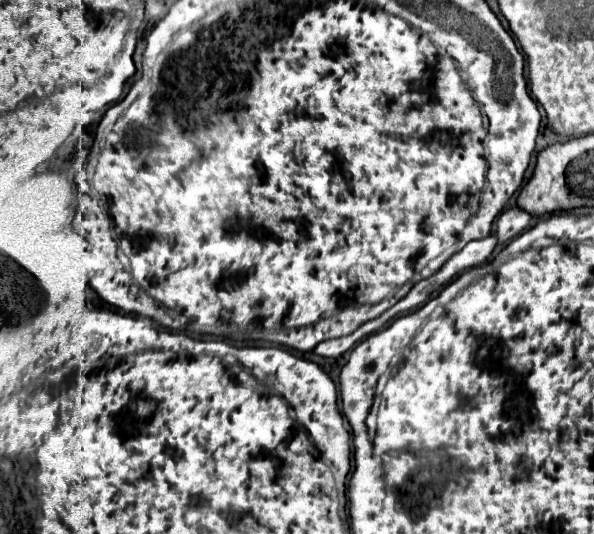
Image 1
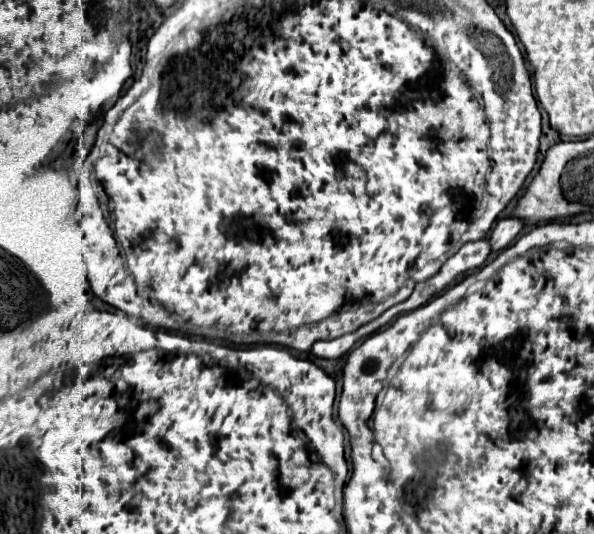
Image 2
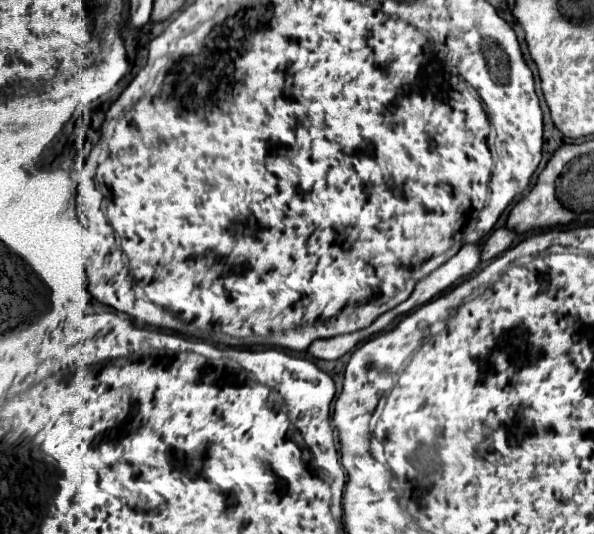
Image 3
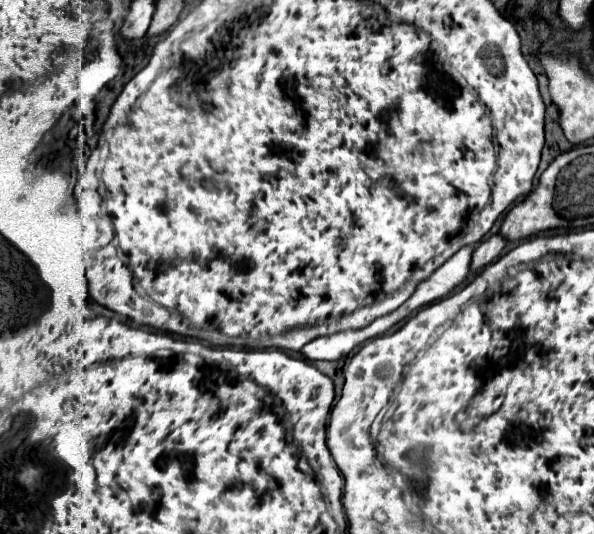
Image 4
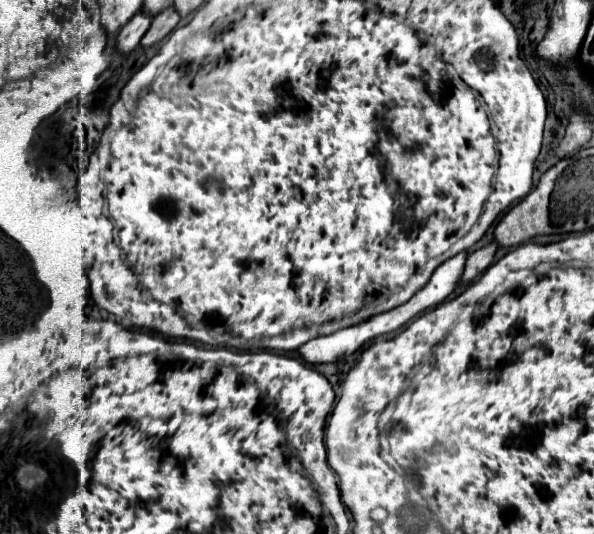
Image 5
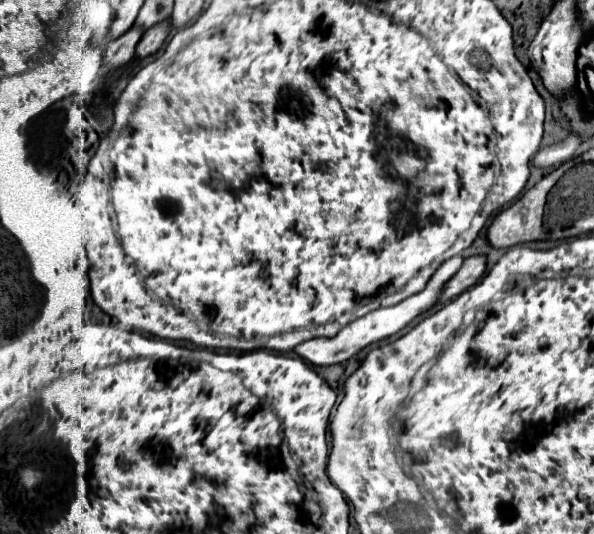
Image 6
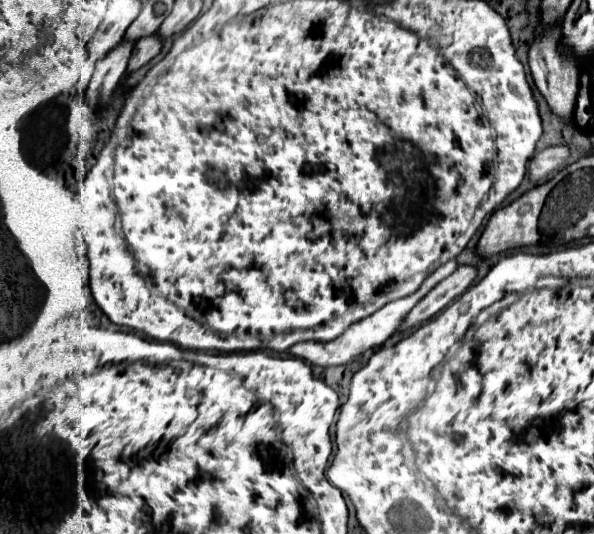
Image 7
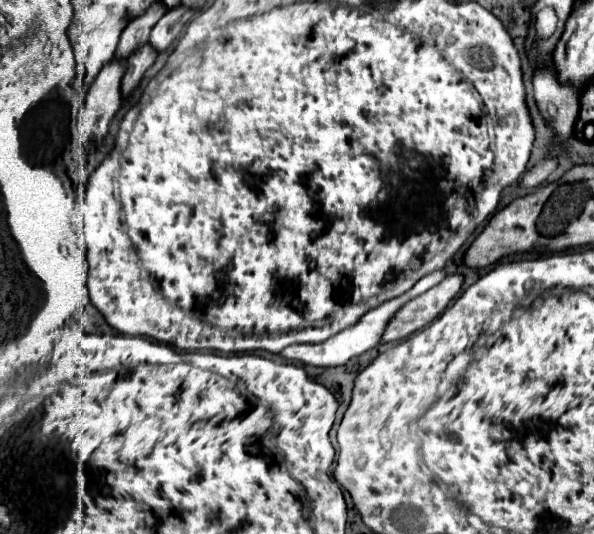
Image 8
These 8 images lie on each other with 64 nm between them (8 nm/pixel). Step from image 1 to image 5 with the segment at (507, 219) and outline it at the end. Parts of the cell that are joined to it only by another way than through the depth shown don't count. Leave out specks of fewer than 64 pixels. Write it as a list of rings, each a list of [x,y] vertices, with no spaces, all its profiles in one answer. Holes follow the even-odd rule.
[[[492,242],[492,244],[488,244],[488,246],[484,246],[484,248],[480,248],[480,250],[472,252],[472,254],[468,254],[466,266],[464,266],[464,274],[462,274],[462,278],[460,278],[460,284],[470,284],[470,282],[474,282],[474,280],[490,266],[490,262],[492,262],[496,250],[498,250],[498,244]]]

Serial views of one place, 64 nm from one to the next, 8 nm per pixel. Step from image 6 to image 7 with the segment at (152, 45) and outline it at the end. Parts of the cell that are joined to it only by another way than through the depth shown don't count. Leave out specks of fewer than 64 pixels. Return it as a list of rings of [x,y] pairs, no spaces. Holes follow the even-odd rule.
[[[156,34],[150,36],[150,38],[138,40],[134,44],[134,50],[132,50],[132,56],[130,56],[130,62],[128,62],[128,74],[146,66],[160,52],[160,48],[162,48],[162,44],[160,44],[160,38]]]

